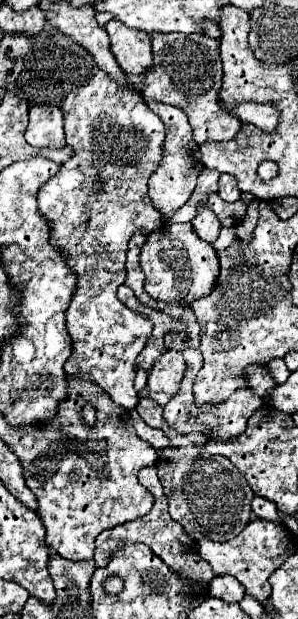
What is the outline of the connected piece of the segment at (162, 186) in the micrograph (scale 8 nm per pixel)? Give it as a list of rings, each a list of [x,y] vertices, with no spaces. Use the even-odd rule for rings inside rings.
[[[149,101],[147,105],[155,115],[159,115],[159,119],[165,125],[163,157],[161,157],[161,163],[159,163],[157,171],[149,179],[149,197],[151,197],[153,205],[155,205],[155,209],[161,211],[163,219],[167,221],[183,203],[189,201],[203,165],[201,165],[201,157],[197,157],[199,145],[193,141],[191,125],[187,121],[185,111],[181,111],[179,107],[169,107],[165,103],[155,103],[155,101]]]

